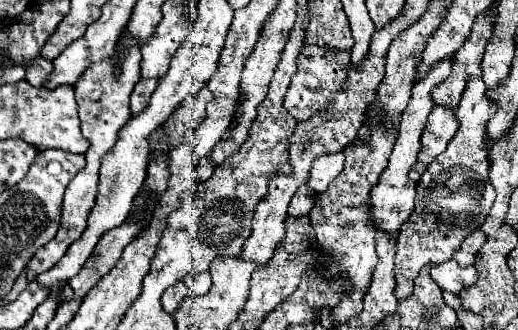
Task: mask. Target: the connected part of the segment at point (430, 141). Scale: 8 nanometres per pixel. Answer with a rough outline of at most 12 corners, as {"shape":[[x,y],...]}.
{"shape":[[431,109],[409,179],[447,149],[457,131],[453,111]]}

